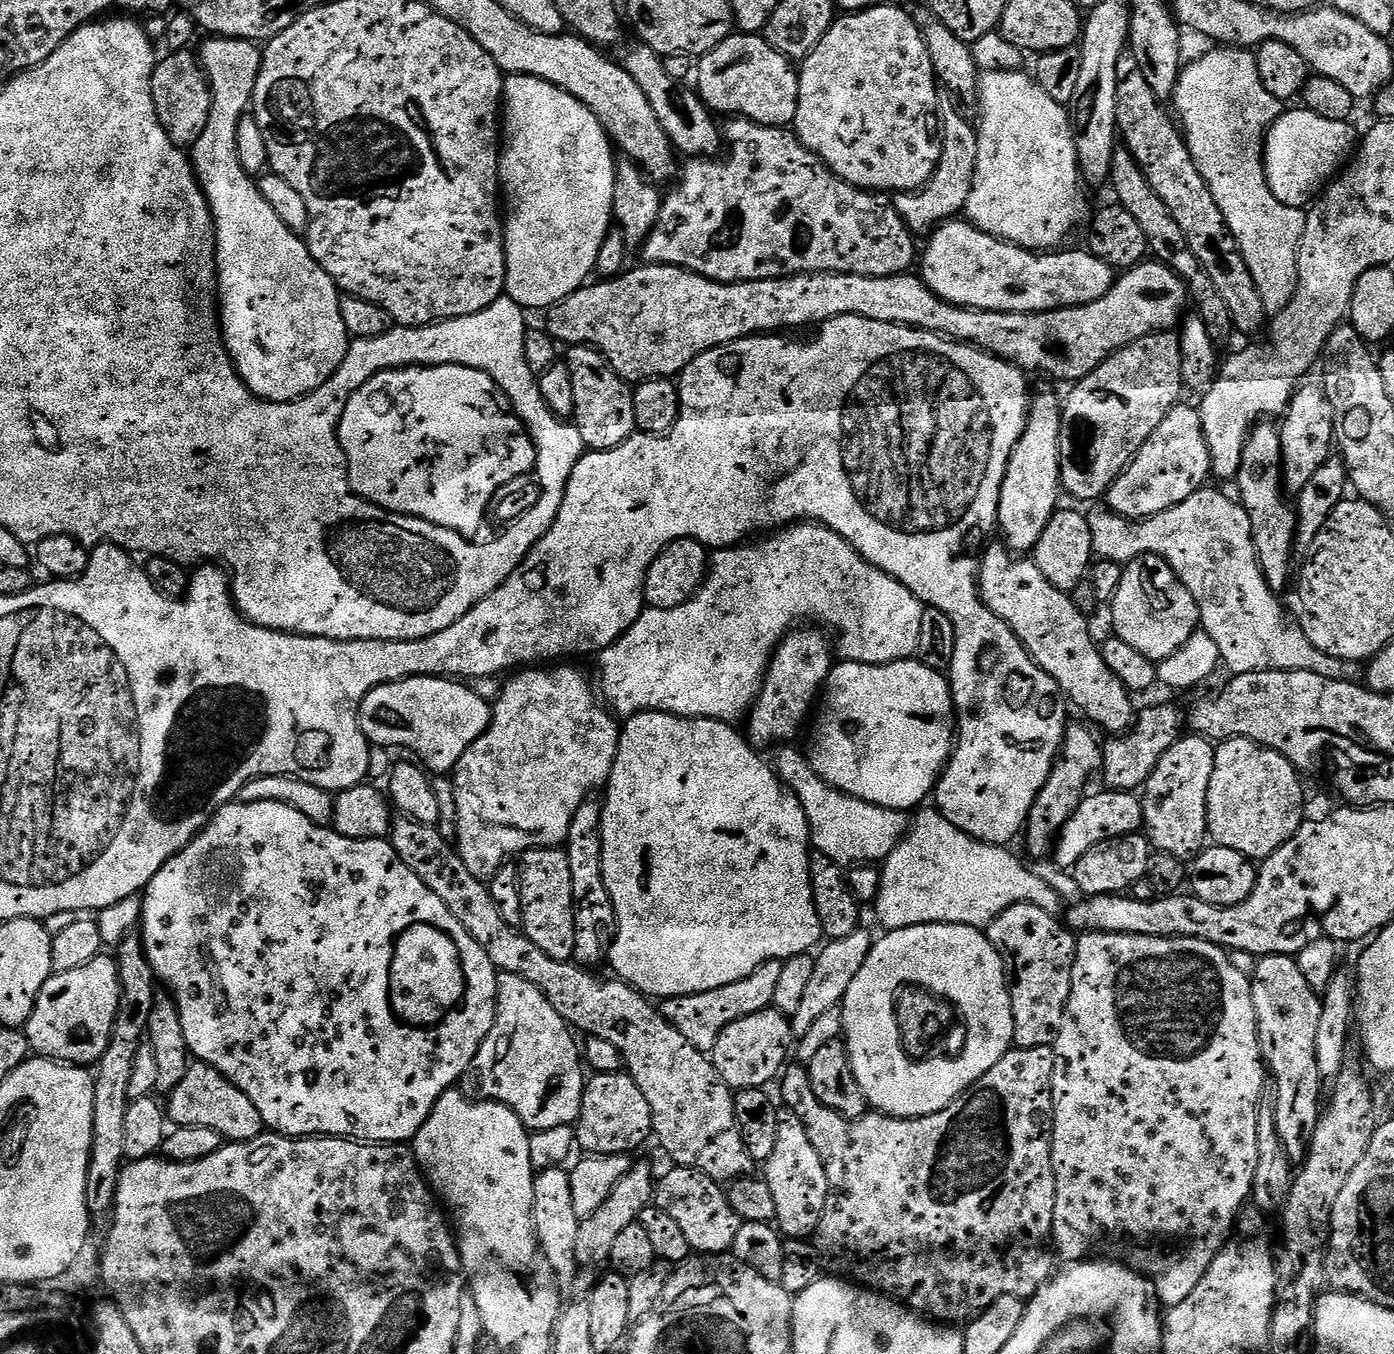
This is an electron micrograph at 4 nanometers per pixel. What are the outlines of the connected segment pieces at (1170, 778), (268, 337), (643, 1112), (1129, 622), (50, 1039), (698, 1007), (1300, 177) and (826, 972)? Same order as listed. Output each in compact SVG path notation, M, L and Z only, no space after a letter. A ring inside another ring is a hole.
M1184 734L1170 746L1170 750L1166 750L1166 754L1162 754L1158 766L1154 766L1139 797L1144 815L1142 828L1155 851L1181 858L1201 851L1203 840L1208 836L1206 798L1210 774L1214 774L1215 757L1213 741L1199 734Z
M226 36L208 38L204 45L199 45L198 59L201 68L204 69L205 76L208 77L208 87L212 90L212 105L210 114L206 122L206 130L196 139L195 144L190 148L190 159L192 161L192 170L196 173L197 180L200 181L200 188L204 191L204 196L208 200L208 209L212 212L212 224L216 228L216 287L218 289L218 319L220 321L220 334L224 338L224 345L230 354L232 364L236 367L236 373L242 378L242 382L254 395L270 402L290 402L291 400L300 400L308 396L318 386L322 386L342 366L342 358L346 358L350 337L346 330L346 322L342 322L342 310L340 309L341 291L336 284L328 277L326 270L314 262L314 258L308 252L307 243L301 237L296 236L290 230L286 230L286 225L282 223L282 218L274 214L272 207L262 198L258 190L256 180L242 170L242 162L238 162L238 122L249 111L254 86L258 82L260 73L261 49L251 40L237 40Z
M627 1071L597 1072L585 1083L580 1119L574 1125L574 1140L581 1153L593 1156L630 1154L651 1132L650 1102L646 1102L642 1090L638 1090Z
M1139 556L1129 560L1123 565L1124 573L1122 582L1118 582L1118 590L1110 601L1112 608L1112 624L1115 635L1122 638L1122 642L1130 642L1134 650L1146 654L1146 658L1157 662L1167 659L1191 638L1193 632L1197 631L1200 623L1200 611L1186 586L1174 574L1172 567L1160 556Z
M111 955L95 956L90 962L79 964L65 972L56 972L36 996L34 1010L26 1025L28 1047L37 1057L58 1060L65 1064L92 1066L102 1058L108 1045L108 1034L116 1021L116 1011L120 1005L120 980L116 977L116 961Z
M768 960L746 978L730 982L730 986L718 986L718 990L706 990L689 996L667 997L663 1001L662 1011L666 1019L676 1027L678 1034L686 1038L686 1042L690 1042L698 1051L708 1054L711 1053L718 1034L722 1034L722 1030L730 1026L730 1022L773 1007L774 990L781 974L781 961Z
M1297 106L1293 112L1285 111L1272 123L1264 141L1264 173L1268 179L1270 190L1274 194L1274 198L1278 198L1278 202L1291 208L1303 209L1307 209L1313 203L1317 193L1341 171L1340 160L1347 161L1353 155L1358 136L1352 133L1350 125L1348 120L1322 118L1303 106Z
M866 928L857 929L854 934L846 935L842 939L831 940L825 943L821 950L815 955L816 960L813 975L805 987L805 994L801 999L795 1014L790 1018L791 1034L793 1039L799 1040L806 1036L806 1033L814 1022L826 1012L833 1011L844 999L845 992L853 981L854 974L861 969L862 962L868 956L869 950L874 943Z

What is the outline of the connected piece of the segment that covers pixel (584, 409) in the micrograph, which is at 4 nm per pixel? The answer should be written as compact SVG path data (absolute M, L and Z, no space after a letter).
M578 344L567 349L566 363L570 370L570 383L574 386L574 410L571 419L574 421L578 434L582 438L585 449L593 452L605 452L626 442L637 431L634 418L633 385L621 378L608 364L608 359L596 348L587 344Z

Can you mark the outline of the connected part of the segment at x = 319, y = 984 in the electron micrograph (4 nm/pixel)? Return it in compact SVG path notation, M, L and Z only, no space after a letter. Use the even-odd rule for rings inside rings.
M273 800L250 802L249 804L239 802L224 804L211 813L208 823L192 837L191 842L181 852L177 852L176 855L169 858L156 871L147 888L143 889L142 897L143 904L138 932L143 939L146 958L150 962L152 971L156 973L157 981L163 987L165 984L166 987L172 988L168 990L178 1006L178 1014L182 1018L182 1034L186 1034L186 1046L189 1053L199 1063L209 1064L211 1068L221 1072L231 1084L238 1086L238 1090L242 1090L242 1094L246 1094L246 1098L250 1098L250 1102L254 1102L254 1110L258 1110L265 1129L279 1132L281 1136L347 1138L374 1144L398 1144L411 1141L418 1129L428 1121L428 1115L432 1113L432 1107L440 1101L440 1097L455 1085L452 1083L467 1068L469 1071L473 1067L486 1034L490 1034L490 1030L494 1026L498 973L490 962L490 958L486 958L486 950L482 950L482 946L478 946L478 942L474 942L474 938L470 938L470 934L464 929L462 922L458 922L458 918L454 918L454 914L450 914L450 910L446 910L446 902L442 902L442 898L438 898L438 894L434 894L434 890L430 890L430 886L426 886L426 882L422 882L422 878L418 878L418 874L414 874L414 870L410 870L410 866L406 866L400 861L398 854L387 839L355 840L354 838L346 838L342 834L338 834L336 829L331 826L310 822L310 818L306 818L306 814L294 810L289 804Z

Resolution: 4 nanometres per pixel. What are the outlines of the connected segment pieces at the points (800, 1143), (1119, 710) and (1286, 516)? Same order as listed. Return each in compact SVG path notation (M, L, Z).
M787 1110L776 1113L778 1122L778 1142L774 1142L774 1154L766 1162L768 1168L762 1172L763 1179L770 1186L770 1194L774 1197L776 1211L775 1227L788 1238L808 1238L813 1235L822 1218L822 1210L828 1201L828 1179L822 1166L822 1158L818 1158L818 1150L810 1143L806 1135L806 1126L798 1118L798 1114Z
M989 543L983 549L980 556L978 587L981 600L995 616L1002 618L1002 622L1006 622L1006 626L1010 626L1012 633L1019 638L1022 646L1031 654L1033 662L1043 672L1050 674L1050 678L1054 678L1060 691L1073 705L1076 703L1093 720L1091 721L1093 725L1101 724L1108 734L1127 733L1134 723L1133 697L1125 688L1124 683L1110 670L1110 666L1102 662L1098 640L1092 637L1092 632L1088 629L1089 621L1076 609L1071 595L1058 590L1050 582L1046 582L1046 574L1038 570L1035 560L1014 558L1013 553L1003 543L991 544Z
M1260 422L1248 433L1248 440L1241 452L1234 487L1240 491L1239 503L1243 504L1252 523L1252 541L1256 547L1256 563L1264 572L1264 578L1273 592L1280 594L1288 584L1288 571L1294 557L1292 544L1296 541L1296 513L1284 501L1280 466L1280 429L1275 423Z

